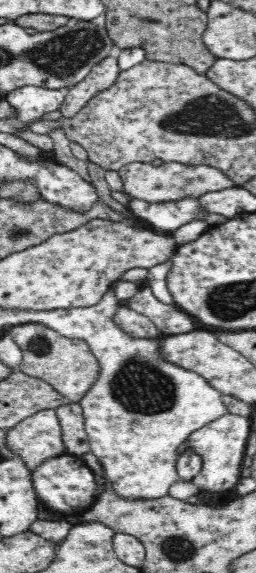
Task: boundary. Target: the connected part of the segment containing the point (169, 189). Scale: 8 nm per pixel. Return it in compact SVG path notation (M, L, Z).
M130 162L119 170L123 182L123 190L131 197L138 198L145 205L165 201L178 201L183 197L200 197L208 192L215 192L229 187L239 187L219 169L211 166L190 166L180 162L165 162L161 166L151 163Z

